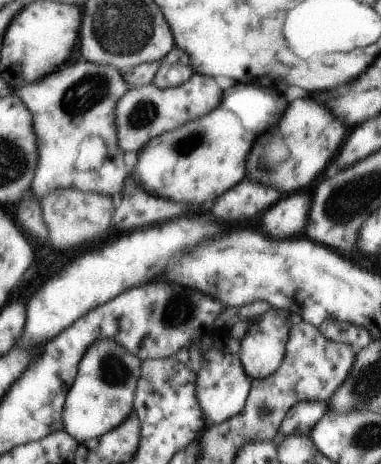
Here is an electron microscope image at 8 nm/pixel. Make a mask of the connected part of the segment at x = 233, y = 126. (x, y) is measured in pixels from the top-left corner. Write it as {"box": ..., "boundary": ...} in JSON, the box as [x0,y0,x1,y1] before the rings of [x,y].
{"box":[132,107,255,202],"boundary":[[[217,107],[207,116],[182,126],[181,130],[148,142],[137,153],[137,163],[132,173],[153,196],[175,202],[214,202],[241,180],[250,177],[245,176],[245,168],[255,134],[241,124],[241,118],[233,110]]]}

